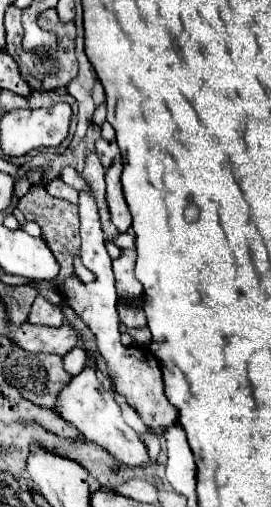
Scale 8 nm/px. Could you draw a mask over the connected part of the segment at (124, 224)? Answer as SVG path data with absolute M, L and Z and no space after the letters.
M113 163L107 169L107 175L105 175L105 181L107 181L107 205L109 205L113 225L119 229L119 233L125 233L131 227L131 213L129 213L129 207L125 203L119 177L121 177L121 163Z

